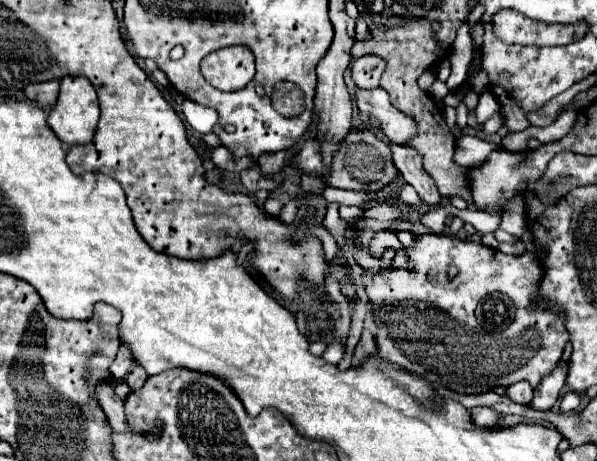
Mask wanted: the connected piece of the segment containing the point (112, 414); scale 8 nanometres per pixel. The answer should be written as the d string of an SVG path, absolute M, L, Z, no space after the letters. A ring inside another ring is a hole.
M106 382L96 392L98 392L98 402L100 402L104 414L108 416L108 422L110 422L112 430L118 432L118 434L132 434L130 424L128 424L128 420L124 416L124 400L120 400L114 394L112 384Z

